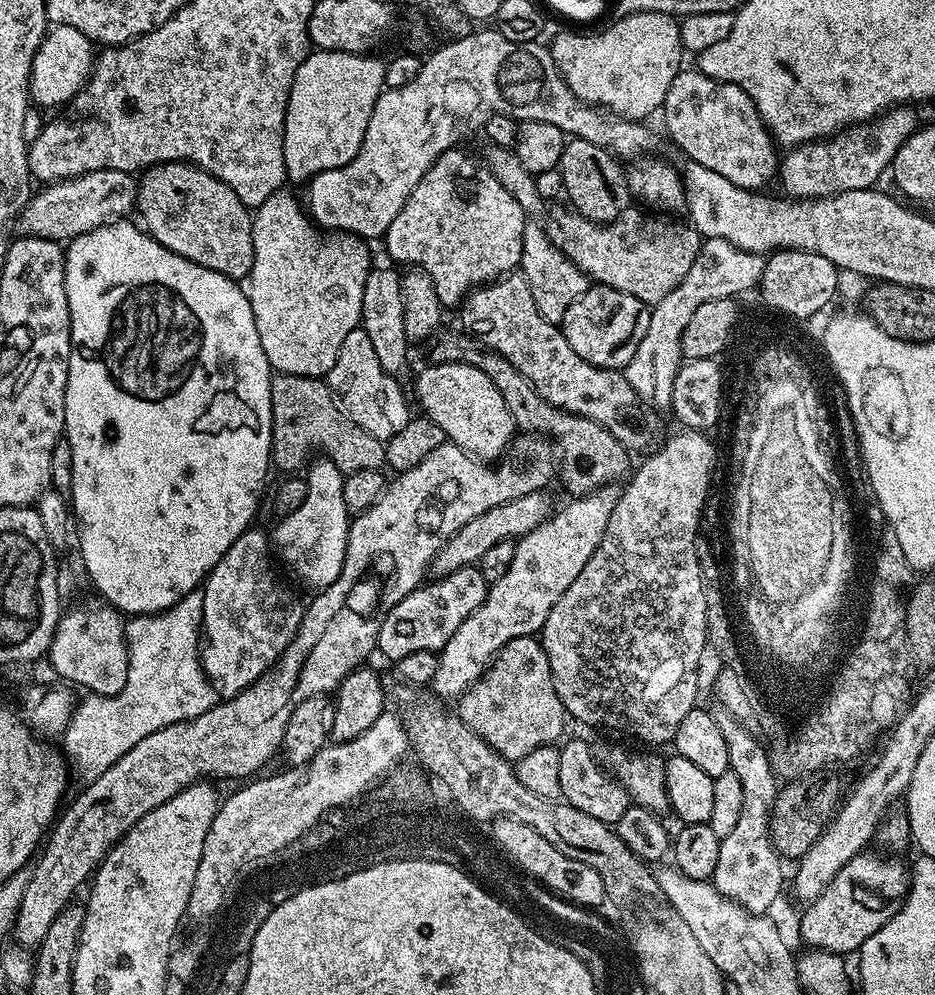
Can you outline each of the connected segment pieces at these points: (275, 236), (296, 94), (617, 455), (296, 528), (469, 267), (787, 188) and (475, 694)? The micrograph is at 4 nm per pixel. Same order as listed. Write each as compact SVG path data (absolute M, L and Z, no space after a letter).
M275 191L253 213L254 262L246 291L273 371L321 379L337 362L346 335L361 325L363 291L372 262L369 245L361 237L320 233L288 191Z
M312 50L298 66L284 123L284 165L289 181L307 182L319 172L346 166L358 154L374 102L385 89L385 61L372 55Z
M446 332L427 345L427 359L434 364L463 362L482 370L482 374L486 374L486 378L490 378L490 382L498 386L498 394L502 394L506 410L510 410L517 429L524 434L546 436L554 442L558 449L559 483L564 483L572 491L573 497L587 496L589 492L615 485L615 480L623 481L629 475L629 449L624 448L622 442L618 442L618 438L614 438L614 434L606 430L606 426L598 426L598 422L590 418L582 418L578 414L550 406L550 402L546 402L542 394L538 394L538 390L534 390L534 386L530 386L530 382L522 378L522 374L518 374L518 370L514 370L514 366L510 366L506 358L502 358L502 354L482 350L479 343L467 344L463 335L460 337Z
M323 458L313 459L303 477L306 498L298 510L294 510L294 514L283 517L280 525L270 532L270 544L279 563L281 560L311 590L328 588L336 581L338 574L342 574L350 523L344 497L344 478L345 473L340 472L334 462Z
M460 146L449 148L436 159L434 166L426 170L422 182L414 186L410 198L406 198L406 206L398 210L398 218L390 222L382 237L389 258L397 260L392 262L408 264L404 266L430 274L430 282L434 282L434 290L438 290L440 303L448 310L455 309L472 289L491 284L519 269L526 223L526 213L518 202L514 202L510 190L506 190L506 186L502 186L502 182L498 182L477 157L476 161L462 149Z
M897 106L881 112L875 120L863 124L854 124L837 131L836 135L821 138L810 144L802 144L793 147L783 153L778 164L778 181L785 197L793 200L817 200L823 196L836 196L839 192L846 190L862 190L873 187L880 175L887 173L892 166L892 160L898 154L902 142L911 136L918 127L916 112L912 106Z
M535 635L519 636L506 642L484 675L459 697L458 710L482 710L470 712L470 716L463 720L464 724L470 726L474 722L474 734L481 736L509 762L521 760L530 754L530 750L555 745L565 735L566 713L558 698L558 690L554 690L546 650Z

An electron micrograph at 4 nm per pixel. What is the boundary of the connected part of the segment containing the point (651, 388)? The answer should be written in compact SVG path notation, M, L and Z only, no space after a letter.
M704 240L700 246L698 258L694 258L694 266L690 266L690 274L655 304L650 311L650 326L646 326L646 334L642 342L638 342L638 350L634 350L634 358L624 367L623 374L630 386L640 395L641 400L653 409L671 409L674 394L674 378L682 363L680 336L686 330L690 318L694 318L694 310L702 306L702 302L710 302L714 298L739 297L739 292L748 292L757 287L764 273L765 257L758 252L743 252L725 240Z

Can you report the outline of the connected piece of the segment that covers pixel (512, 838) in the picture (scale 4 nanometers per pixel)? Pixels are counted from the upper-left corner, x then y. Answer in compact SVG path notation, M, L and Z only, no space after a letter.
M507 818L497 819L492 824L492 828L493 838L500 847L501 853L507 859L509 856L525 872L525 877L539 882L544 888L559 894L564 900L588 910L599 909L599 904L605 903L602 878L598 878L598 873L590 870L590 866L586 866L586 862L566 858L566 854L562 854L562 850L550 846L550 842L546 842L546 838L542 838L542 834L538 834L538 830Z

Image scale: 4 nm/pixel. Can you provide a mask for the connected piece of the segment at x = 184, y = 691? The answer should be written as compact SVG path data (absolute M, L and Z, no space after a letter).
M197 590L186 594L165 612L157 612L154 616L133 616L125 623L124 636L128 639L126 686L122 686L117 696L85 695L83 697L85 700L81 699L72 709L70 722L62 733L63 755L74 772L76 767L77 774L85 776L85 781L91 782L106 774L106 770L110 770L110 766L114 766L114 762L118 762L118 758L122 758L126 750L138 746L138 742L142 742L146 734L154 734L154 730L165 728L174 722L198 718L198 714L206 714L206 710L210 710L218 703L218 693L200 664L200 646L204 627L203 601L203 591Z

